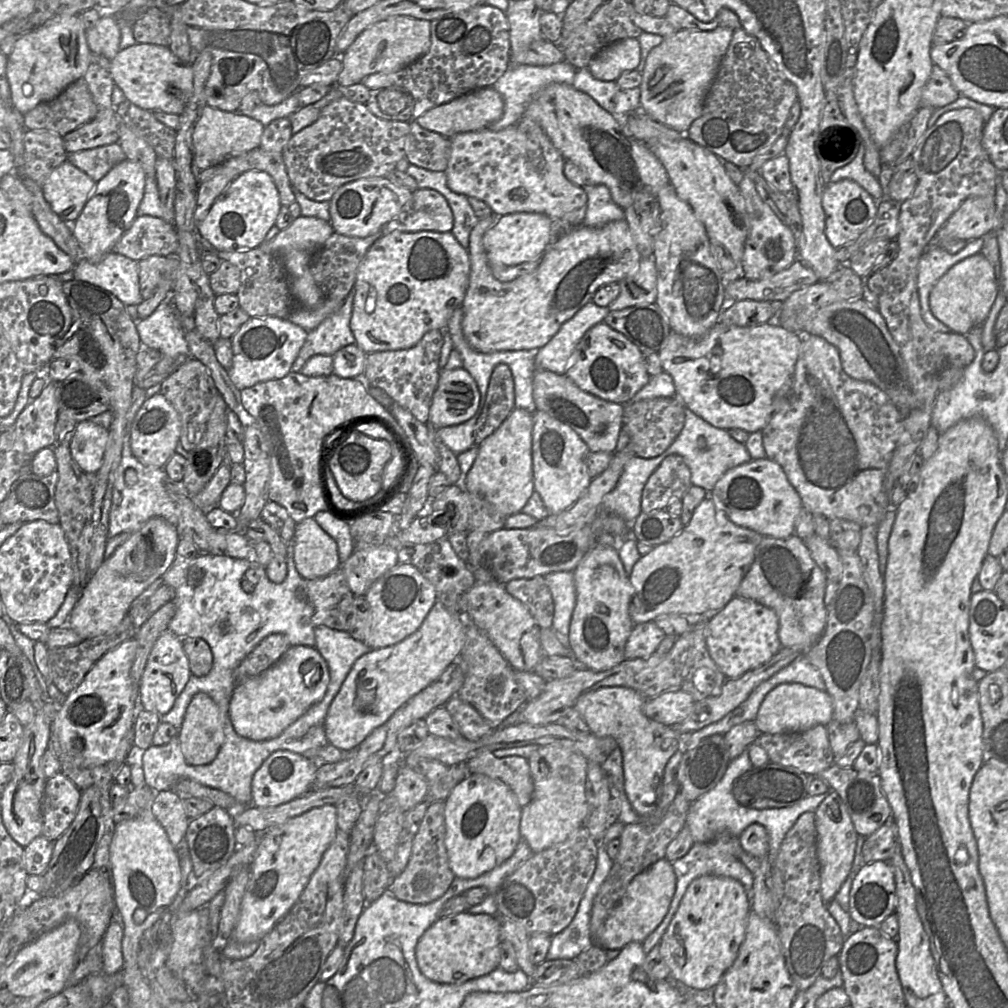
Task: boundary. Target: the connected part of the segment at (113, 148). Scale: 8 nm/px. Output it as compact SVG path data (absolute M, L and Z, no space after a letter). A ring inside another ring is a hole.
M118 143L82 150L68 155L68 161L97 182L114 166L127 159Z

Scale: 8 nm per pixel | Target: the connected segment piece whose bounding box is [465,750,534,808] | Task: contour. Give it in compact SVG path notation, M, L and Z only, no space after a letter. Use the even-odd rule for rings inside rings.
M486 750L478 752L465 762L471 774L484 774L507 784L522 808L532 800L534 783L527 759L517 755L498 758Z

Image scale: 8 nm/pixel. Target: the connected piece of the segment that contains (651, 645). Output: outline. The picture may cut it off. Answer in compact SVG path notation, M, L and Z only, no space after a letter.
M654 621L635 624L625 645L625 660L648 658L665 637L665 632Z

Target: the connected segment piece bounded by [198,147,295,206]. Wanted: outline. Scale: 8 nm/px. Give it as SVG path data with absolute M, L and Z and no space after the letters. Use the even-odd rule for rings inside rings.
M260 147L201 170L198 175L198 184L215 175L236 178L249 170L264 171L272 177L280 195L281 206L290 206L295 201L282 152L268 152Z

